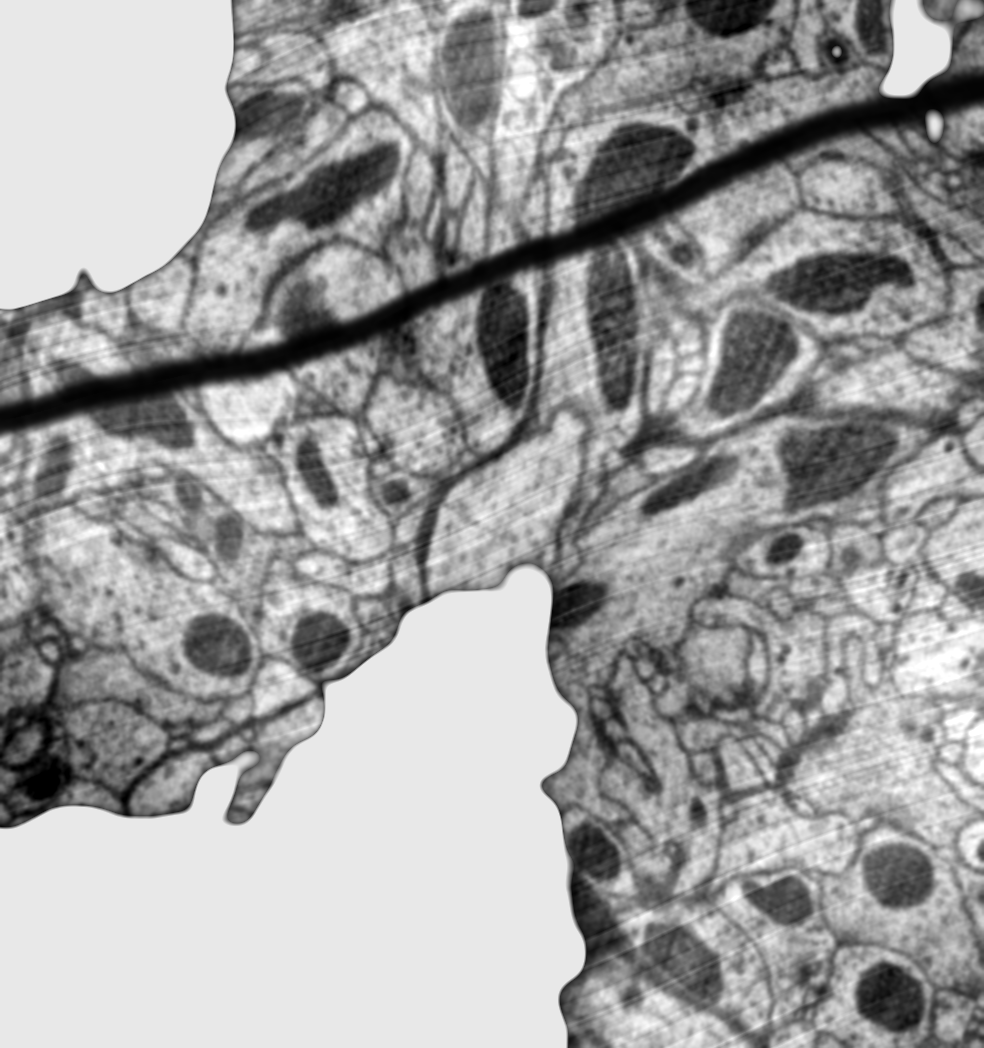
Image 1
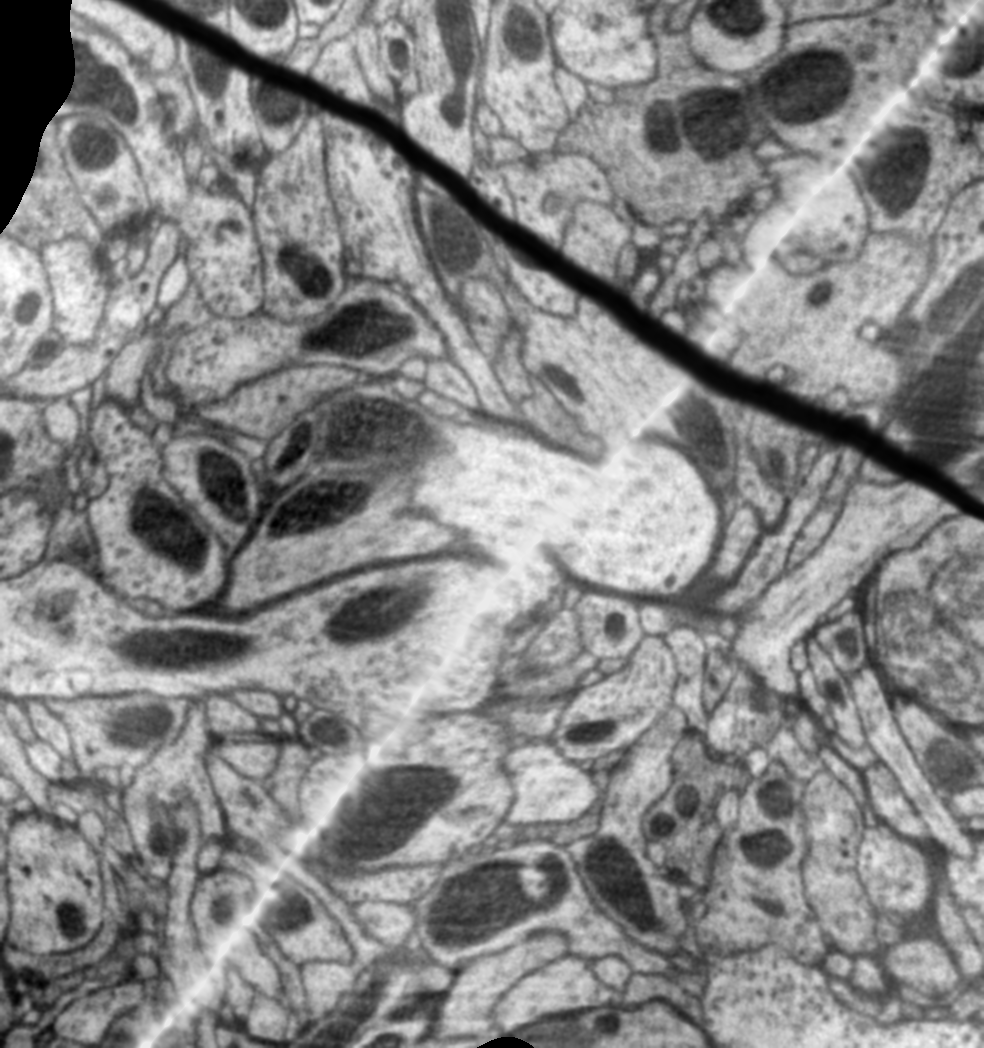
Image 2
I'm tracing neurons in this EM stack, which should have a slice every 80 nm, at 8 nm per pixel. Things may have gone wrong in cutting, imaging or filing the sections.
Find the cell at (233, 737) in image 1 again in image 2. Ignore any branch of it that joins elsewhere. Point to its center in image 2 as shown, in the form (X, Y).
(847, 725)

